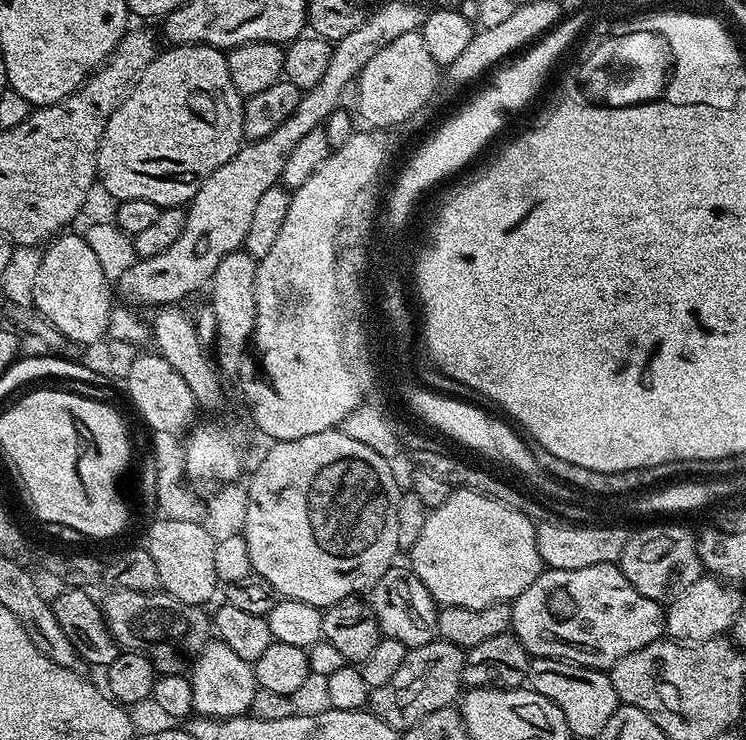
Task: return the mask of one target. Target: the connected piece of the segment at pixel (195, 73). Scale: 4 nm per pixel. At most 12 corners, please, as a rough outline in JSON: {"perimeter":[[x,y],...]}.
{"perimeter":[[165,47],[106,122],[98,180],[184,206],[245,143],[227,55]]}

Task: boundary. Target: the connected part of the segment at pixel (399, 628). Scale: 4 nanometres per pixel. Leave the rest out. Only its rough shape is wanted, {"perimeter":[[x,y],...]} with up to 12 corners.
{"perimeter":[[411,567],[370,589],[381,633],[411,650],[437,639],[438,605]]}

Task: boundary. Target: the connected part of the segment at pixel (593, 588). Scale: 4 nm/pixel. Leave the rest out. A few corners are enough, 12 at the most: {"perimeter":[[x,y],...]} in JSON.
{"perimeter":[[616,562],[548,568],[511,601],[532,658],[611,666],[665,635]]}

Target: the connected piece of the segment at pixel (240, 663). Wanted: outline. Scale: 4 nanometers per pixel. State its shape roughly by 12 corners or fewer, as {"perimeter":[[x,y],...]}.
{"perimeter":[[218,638],[191,661],[194,709],[243,716],[255,667]]}

